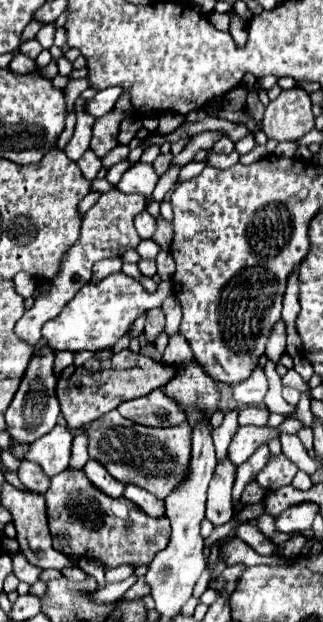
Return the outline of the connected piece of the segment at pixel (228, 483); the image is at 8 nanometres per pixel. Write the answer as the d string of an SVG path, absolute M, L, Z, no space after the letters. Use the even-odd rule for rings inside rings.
M225 458L215 468L213 480L209 484L209 498L207 498L207 520L213 526L223 526L233 516L231 488L233 488L233 480L235 480L235 470L237 470L237 466L233 466L229 462L229 458Z

